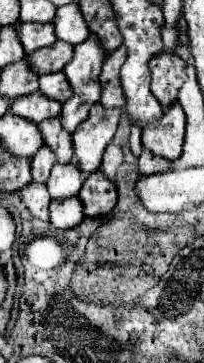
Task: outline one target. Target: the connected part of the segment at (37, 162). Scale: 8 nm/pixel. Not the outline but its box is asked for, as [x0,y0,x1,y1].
[32,146,54,184]

